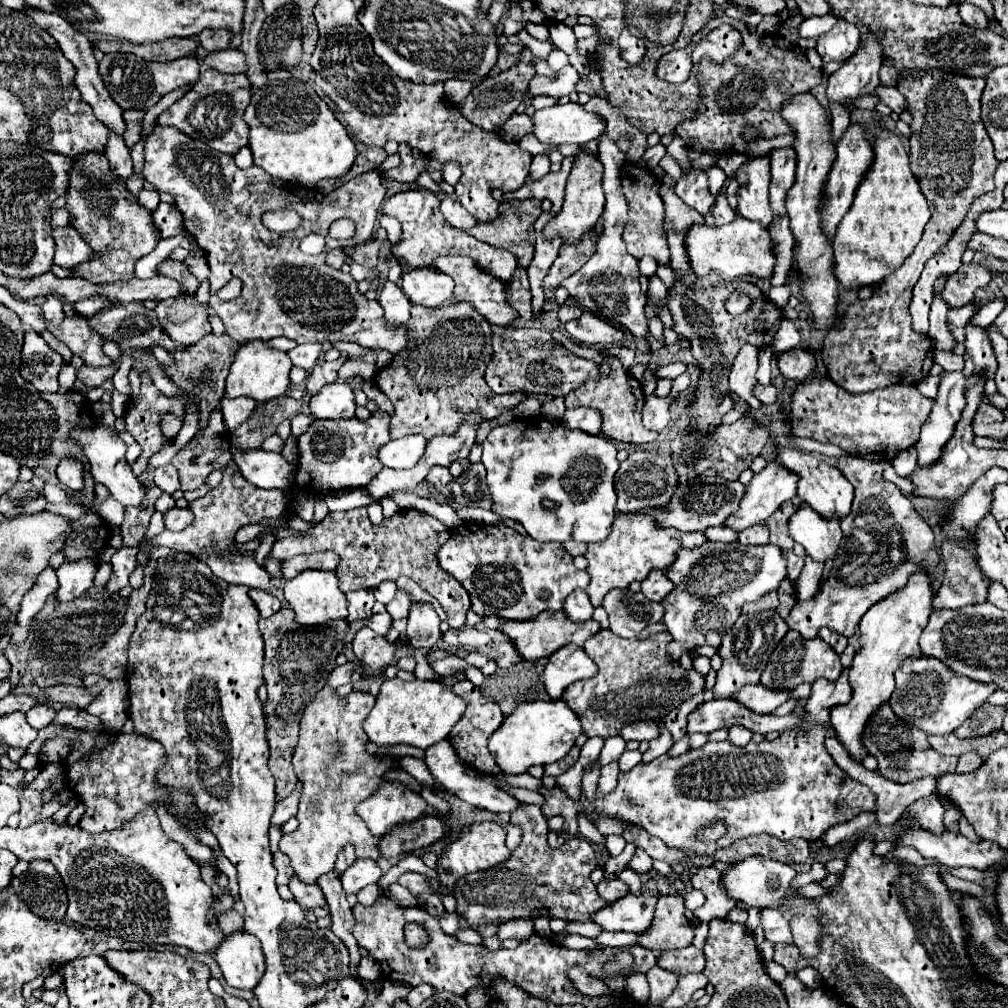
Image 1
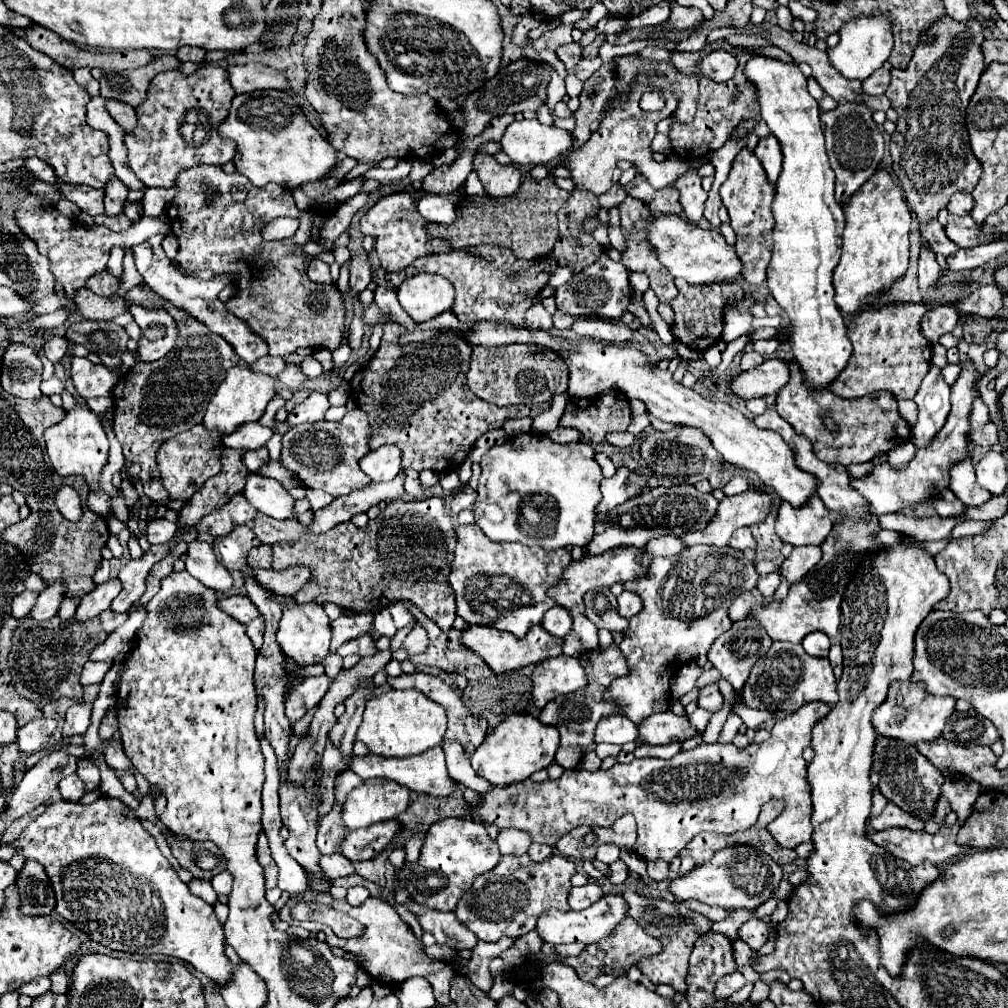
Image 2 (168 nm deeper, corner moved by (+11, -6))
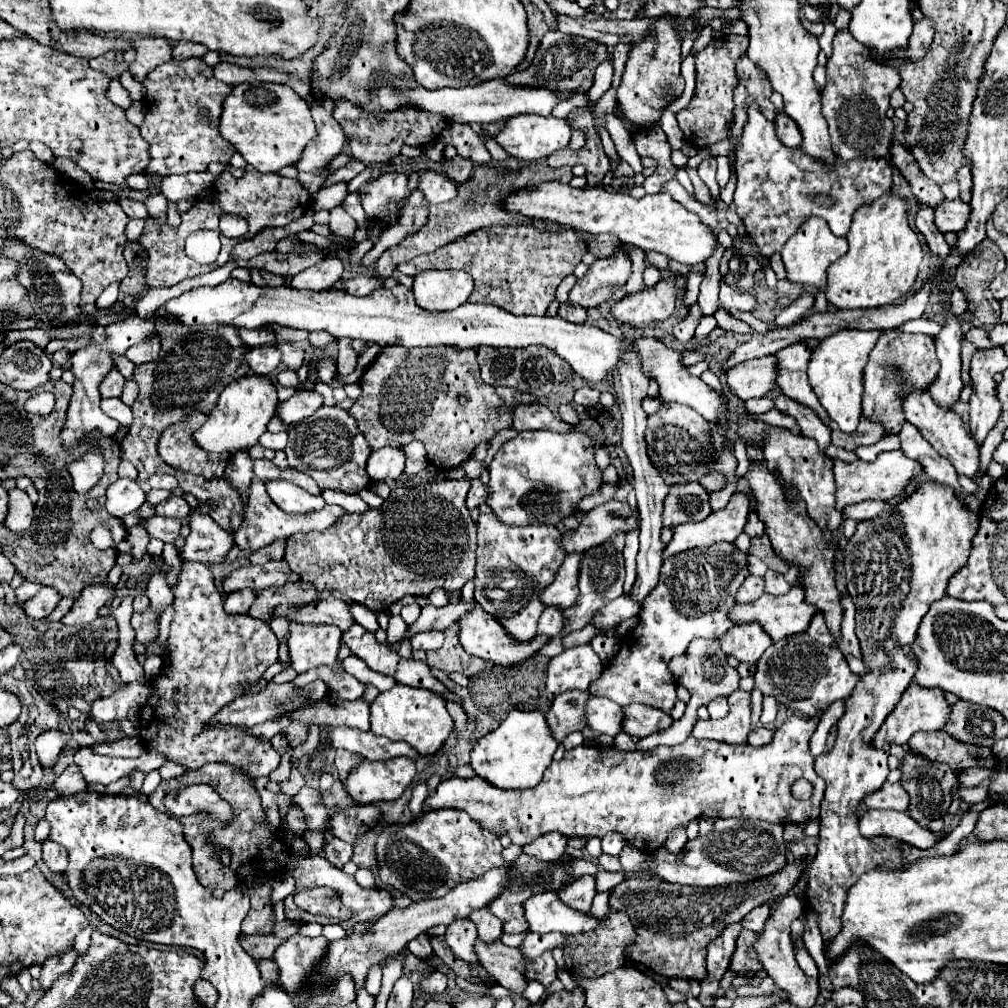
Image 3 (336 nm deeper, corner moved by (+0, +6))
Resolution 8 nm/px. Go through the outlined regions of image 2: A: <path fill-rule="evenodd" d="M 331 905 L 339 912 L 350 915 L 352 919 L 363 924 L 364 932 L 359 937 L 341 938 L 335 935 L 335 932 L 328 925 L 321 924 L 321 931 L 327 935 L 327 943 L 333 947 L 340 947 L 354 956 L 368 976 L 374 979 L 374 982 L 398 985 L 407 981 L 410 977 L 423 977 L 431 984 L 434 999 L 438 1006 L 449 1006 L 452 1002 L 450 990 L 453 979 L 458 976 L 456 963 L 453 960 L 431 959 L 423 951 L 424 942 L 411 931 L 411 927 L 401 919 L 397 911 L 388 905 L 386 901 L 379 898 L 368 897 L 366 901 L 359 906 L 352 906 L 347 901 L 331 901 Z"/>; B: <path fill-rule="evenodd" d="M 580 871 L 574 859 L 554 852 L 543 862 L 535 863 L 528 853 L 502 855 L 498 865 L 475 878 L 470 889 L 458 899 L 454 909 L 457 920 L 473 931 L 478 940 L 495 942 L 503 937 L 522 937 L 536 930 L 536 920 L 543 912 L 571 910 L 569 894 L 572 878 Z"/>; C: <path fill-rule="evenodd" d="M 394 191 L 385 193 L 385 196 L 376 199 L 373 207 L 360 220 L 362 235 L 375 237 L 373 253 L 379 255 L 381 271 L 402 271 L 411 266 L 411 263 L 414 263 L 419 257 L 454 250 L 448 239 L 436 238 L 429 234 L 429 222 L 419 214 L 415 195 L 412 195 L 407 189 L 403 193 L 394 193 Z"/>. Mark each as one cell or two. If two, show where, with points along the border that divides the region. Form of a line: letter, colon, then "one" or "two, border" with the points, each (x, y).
A: one
B: one
C: one

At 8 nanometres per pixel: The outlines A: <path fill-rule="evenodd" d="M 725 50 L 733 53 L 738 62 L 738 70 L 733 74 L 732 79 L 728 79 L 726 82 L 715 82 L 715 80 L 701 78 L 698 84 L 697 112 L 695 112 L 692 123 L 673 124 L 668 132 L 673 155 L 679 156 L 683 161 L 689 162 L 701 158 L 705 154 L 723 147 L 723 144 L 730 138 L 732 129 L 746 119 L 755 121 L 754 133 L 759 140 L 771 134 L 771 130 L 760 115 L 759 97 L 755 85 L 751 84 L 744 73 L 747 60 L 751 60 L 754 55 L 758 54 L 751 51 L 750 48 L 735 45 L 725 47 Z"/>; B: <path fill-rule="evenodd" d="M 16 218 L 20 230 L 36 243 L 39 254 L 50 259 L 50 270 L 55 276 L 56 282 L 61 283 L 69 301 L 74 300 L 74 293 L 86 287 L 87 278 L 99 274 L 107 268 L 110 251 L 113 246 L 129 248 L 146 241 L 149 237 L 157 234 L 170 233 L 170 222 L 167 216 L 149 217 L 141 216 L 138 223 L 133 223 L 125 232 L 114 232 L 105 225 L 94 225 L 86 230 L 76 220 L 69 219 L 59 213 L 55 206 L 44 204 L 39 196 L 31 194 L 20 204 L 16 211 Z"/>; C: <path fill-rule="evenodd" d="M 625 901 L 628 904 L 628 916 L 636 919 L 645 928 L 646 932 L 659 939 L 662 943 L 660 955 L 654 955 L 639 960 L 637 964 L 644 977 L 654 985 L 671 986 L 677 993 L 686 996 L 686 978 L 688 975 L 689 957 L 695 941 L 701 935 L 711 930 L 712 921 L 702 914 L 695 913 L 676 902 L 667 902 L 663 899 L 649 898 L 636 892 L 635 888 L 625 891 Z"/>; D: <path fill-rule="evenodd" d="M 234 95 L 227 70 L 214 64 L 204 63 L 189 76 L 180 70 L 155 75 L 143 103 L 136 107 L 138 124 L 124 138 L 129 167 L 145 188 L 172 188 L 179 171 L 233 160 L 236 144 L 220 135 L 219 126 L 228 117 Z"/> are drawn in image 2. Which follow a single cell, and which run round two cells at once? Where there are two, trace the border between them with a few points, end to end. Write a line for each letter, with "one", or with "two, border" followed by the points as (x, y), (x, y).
A: one
B: one
C: one
D: one

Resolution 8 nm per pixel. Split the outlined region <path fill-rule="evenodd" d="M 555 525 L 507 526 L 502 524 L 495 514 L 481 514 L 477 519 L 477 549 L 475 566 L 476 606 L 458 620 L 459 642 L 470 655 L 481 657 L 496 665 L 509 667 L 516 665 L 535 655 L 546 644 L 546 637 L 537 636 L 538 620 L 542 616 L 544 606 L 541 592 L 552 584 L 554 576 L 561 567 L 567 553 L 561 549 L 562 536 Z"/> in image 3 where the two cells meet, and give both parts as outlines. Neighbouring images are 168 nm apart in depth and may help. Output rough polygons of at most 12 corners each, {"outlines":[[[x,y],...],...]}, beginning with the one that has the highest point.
{"outlines":[[[477,519],[473,599],[519,643],[567,555],[554,526]],[[478,604],[457,622],[470,655],[504,667],[535,655],[536,636],[519,643]]]}

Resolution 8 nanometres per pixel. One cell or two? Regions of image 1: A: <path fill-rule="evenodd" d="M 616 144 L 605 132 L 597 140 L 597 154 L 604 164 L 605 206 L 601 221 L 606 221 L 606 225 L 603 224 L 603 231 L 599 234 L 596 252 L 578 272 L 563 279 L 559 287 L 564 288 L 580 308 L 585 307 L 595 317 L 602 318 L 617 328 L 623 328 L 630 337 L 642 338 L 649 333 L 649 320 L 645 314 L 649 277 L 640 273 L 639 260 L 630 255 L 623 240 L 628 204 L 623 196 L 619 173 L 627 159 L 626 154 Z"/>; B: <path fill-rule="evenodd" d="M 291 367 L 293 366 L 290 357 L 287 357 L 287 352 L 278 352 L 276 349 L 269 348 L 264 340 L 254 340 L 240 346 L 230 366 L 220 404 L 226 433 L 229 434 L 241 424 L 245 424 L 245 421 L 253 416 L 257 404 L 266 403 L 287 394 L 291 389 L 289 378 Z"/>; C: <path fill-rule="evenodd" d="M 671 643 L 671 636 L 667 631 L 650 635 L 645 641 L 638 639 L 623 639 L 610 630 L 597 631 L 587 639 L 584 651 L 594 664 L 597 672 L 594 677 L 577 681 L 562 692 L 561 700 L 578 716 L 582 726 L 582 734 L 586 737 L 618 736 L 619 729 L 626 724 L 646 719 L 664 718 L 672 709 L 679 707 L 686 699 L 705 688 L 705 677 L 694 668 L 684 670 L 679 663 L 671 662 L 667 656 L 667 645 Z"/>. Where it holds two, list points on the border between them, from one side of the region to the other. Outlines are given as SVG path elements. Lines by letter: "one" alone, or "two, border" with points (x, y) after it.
A: one
B: two, border (223, 397), (232, 399), (237, 396), (248, 396), (257, 403)
C: one

